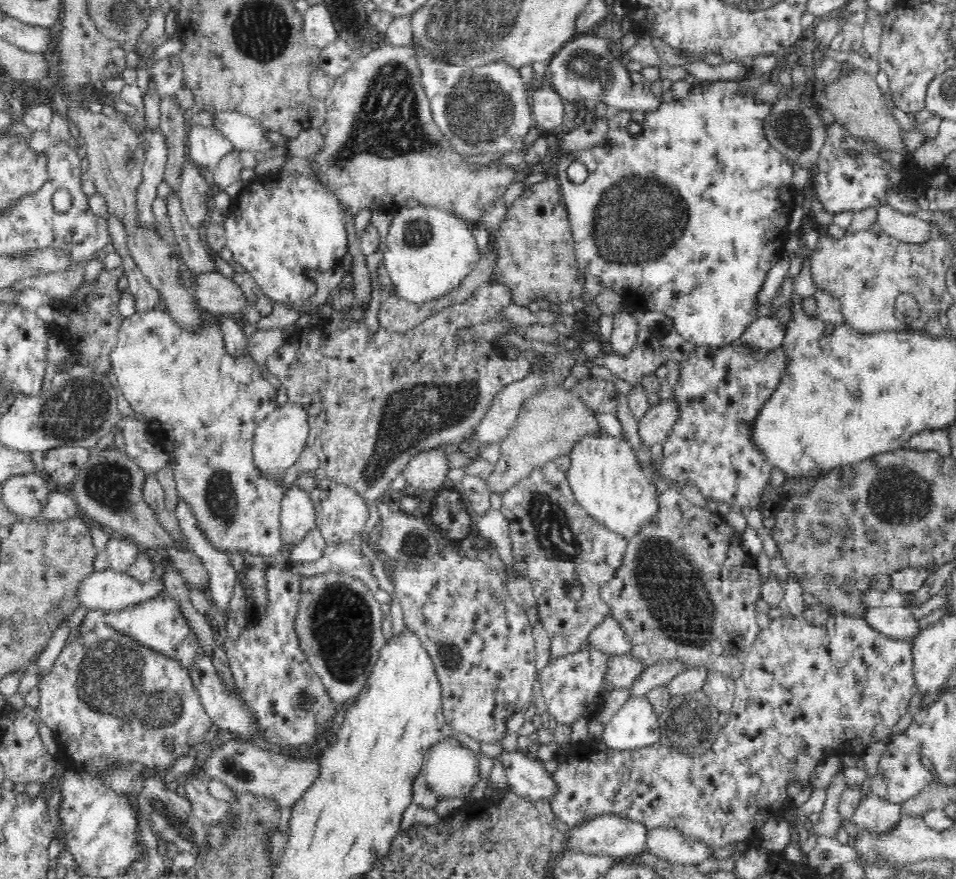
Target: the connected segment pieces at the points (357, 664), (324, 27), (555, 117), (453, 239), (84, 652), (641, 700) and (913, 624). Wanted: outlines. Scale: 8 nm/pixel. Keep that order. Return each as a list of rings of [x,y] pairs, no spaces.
[[[329,572],[303,579],[303,594],[300,596],[294,629],[298,633],[302,651],[312,664],[314,673],[319,675],[330,698],[338,704],[356,700],[366,686],[371,669],[378,662],[382,646],[386,644],[381,628],[383,620],[381,604],[374,595],[360,580],[344,573]]]
[[[323,2],[308,7],[302,17],[306,43],[321,49],[338,39],[335,22]]]
[[[542,87],[536,92],[529,92],[529,97],[532,120],[536,126],[542,126],[550,131],[561,126],[567,103],[551,87]]]
[[[412,202],[400,205],[394,214],[388,226],[382,261],[390,273],[396,293],[406,300],[424,303],[439,299],[456,288],[480,260],[480,254],[472,229],[468,228],[467,219],[456,216],[447,208]]]
[[[104,620],[96,623],[88,632],[84,632],[74,641],[66,643],[54,665],[39,680],[37,686],[39,688],[39,719],[52,730],[55,741],[62,749],[61,754],[71,758],[78,771],[88,771],[96,776],[99,776],[100,771],[105,771],[112,761],[140,761],[140,763],[154,768],[161,774],[167,773],[179,757],[187,756],[187,752],[190,752],[192,745],[204,741],[204,737],[213,724],[209,713],[202,706],[202,701],[195,689],[188,668],[184,667],[178,660],[165,656],[162,652],[157,652],[154,648],[149,648],[144,643],[138,642],[134,637],[118,632]]]
[[[647,695],[630,696],[607,722],[602,738],[613,749],[632,750],[659,743],[659,716]]]
[[[907,606],[878,607],[866,610],[864,618],[889,638],[912,642],[920,634],[920,622]]]

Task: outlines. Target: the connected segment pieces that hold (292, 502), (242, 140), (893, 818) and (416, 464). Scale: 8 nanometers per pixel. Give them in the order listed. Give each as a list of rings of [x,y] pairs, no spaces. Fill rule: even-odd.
[[[297,481],[285,488],[281,500],[281,524],[281,534],[287,544],[302,540],[306,532],[317,527],[312,497]]]
[[[233,110],[215,111],[212,116],[213,127],[232,144],[233,149],[247,150],[256,154],[268,152],[275,146],[253,118]]]
[[[870,794],[861,800],[854,810],[851,820],[861,830],[871,836],[885,836],[886,832],[894,831],[902,817],[900,805],[891,802],[886,797],[880,799]]]
[[[444,448],[429,449],[426,452],[416,453],[406,464],[403,475],[406,484],[413,491],[439,489],[450,472],[450,458]]]

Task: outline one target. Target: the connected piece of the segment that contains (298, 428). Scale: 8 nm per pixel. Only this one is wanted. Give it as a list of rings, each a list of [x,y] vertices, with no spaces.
[[[288,399],[258,423],[253,436],[254,461],[270,479],[282,477],[283,472],[301,456],[303,448],[307,446],[309,432],[306,407]]]

